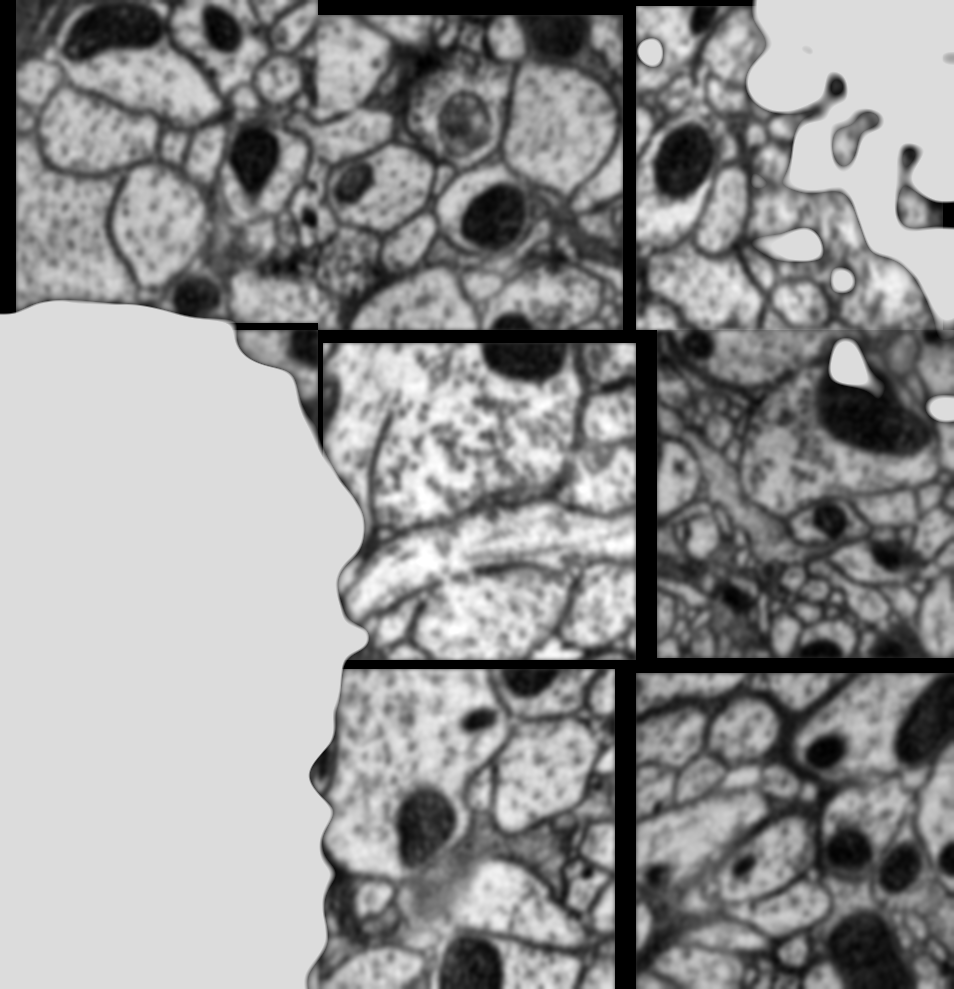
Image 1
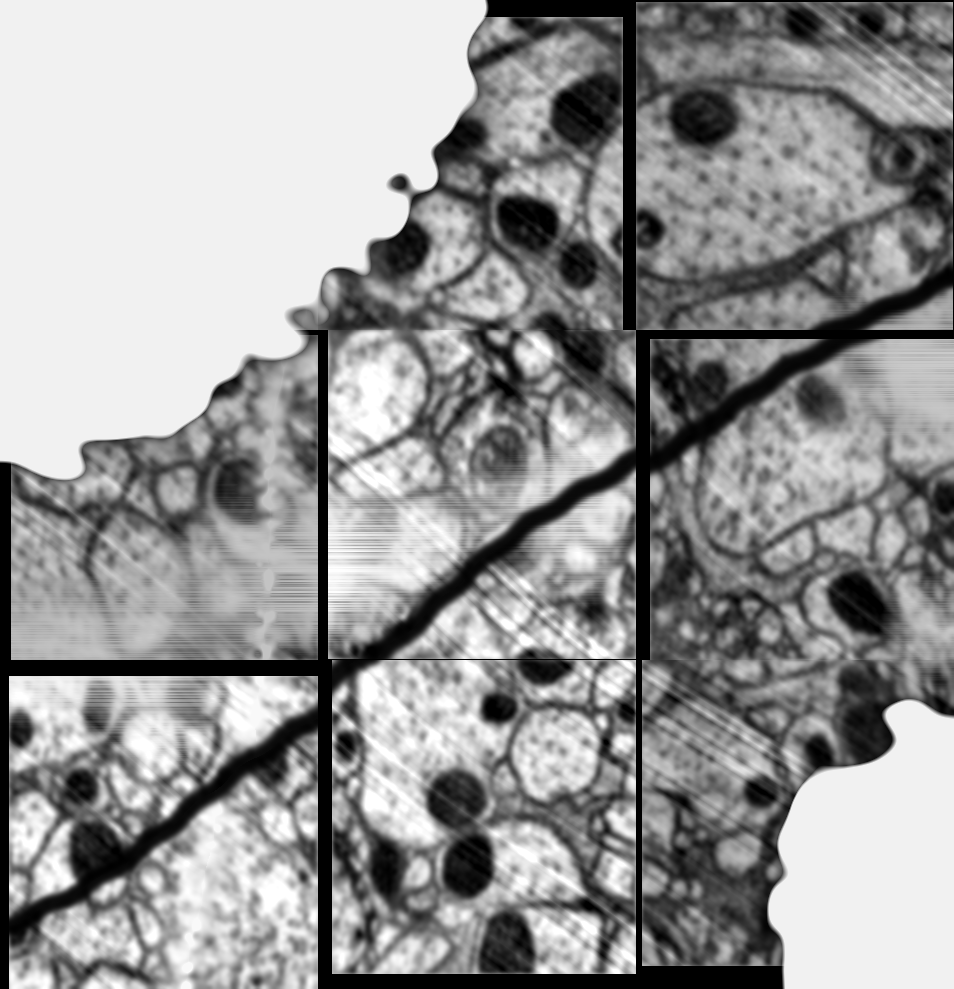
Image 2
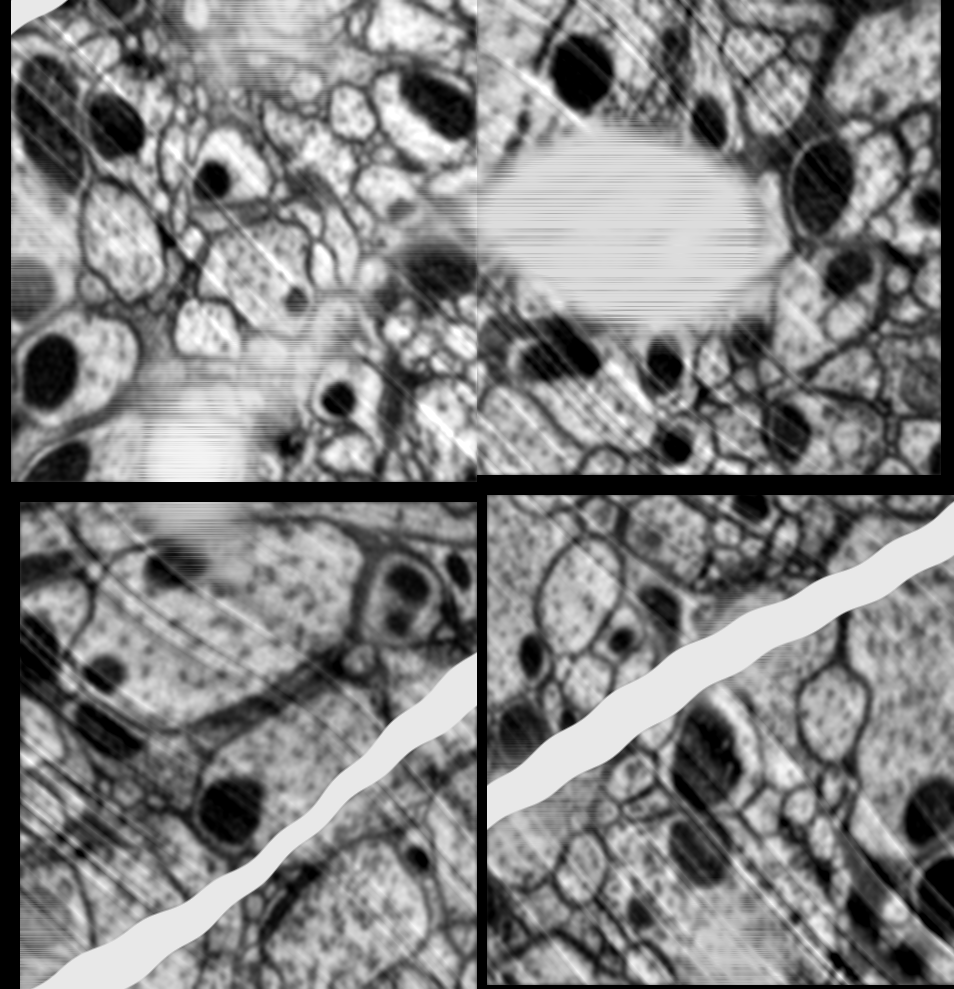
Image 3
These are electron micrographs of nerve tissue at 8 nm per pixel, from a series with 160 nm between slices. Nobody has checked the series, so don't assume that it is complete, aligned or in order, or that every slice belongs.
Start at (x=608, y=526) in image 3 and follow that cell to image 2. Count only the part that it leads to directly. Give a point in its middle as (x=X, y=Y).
(x=139, y=499)

